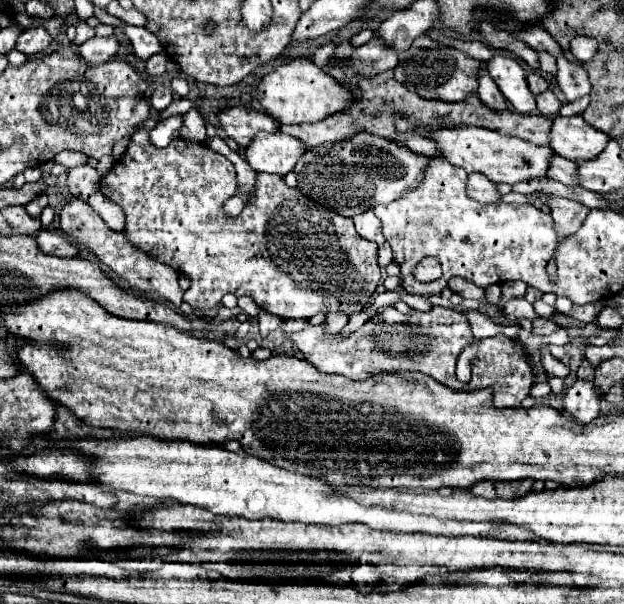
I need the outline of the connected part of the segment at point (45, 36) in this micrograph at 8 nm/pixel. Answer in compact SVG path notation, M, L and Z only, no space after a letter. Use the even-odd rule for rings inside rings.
M37 27L37 29L27 29L19 35L17 39L17 51L25 53L25 55L37 55L37 53L43 53L49 43L51 43L51 35L43 29L43 27Z

